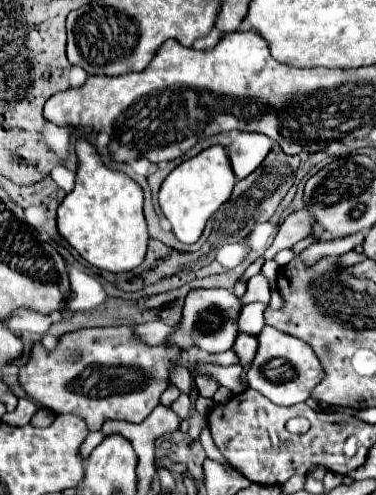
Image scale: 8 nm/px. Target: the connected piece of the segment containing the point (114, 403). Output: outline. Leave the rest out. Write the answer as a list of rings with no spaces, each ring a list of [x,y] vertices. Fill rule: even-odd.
[[[118,325],[118,327],[102,327],[102,329],[80,329],[76,333],[64,335],[54,351],[46,351],[42,343],[34,345],[30,361],[20,367],[20,383],[24,391],[38,403],[46,405],[54,413],[72,413],[82,417],[88,423],[90,431],[100,431],[104,421],[128,421],[142,423],[152,409],[158,405],[160,395],[172,385],[170,369],[180,363],[178,345],[160,343],[148,345],[140,341],[134,333],[134,325]]]

